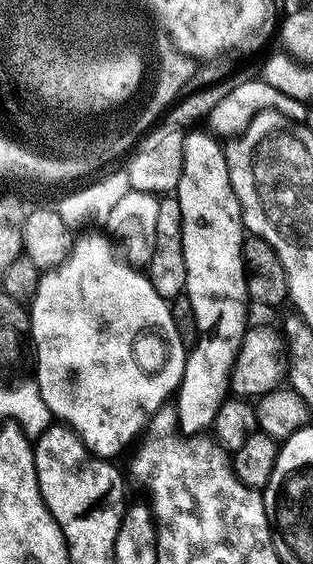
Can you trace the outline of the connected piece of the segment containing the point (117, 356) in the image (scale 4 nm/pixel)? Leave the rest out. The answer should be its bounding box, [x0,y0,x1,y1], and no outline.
[30,231,188,460]

